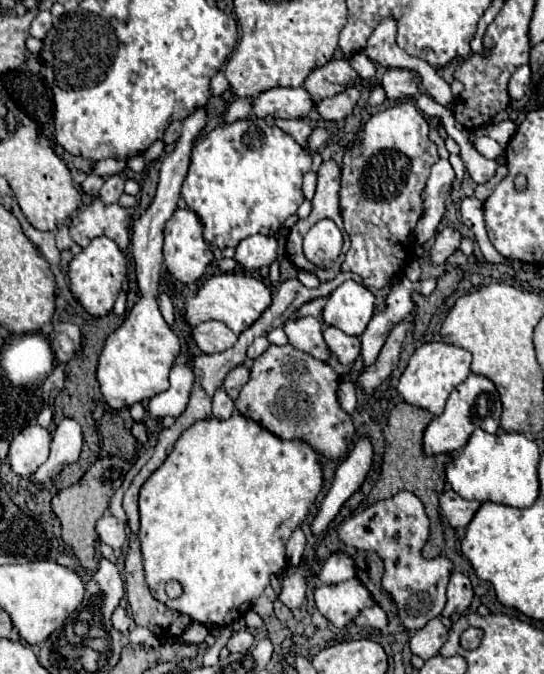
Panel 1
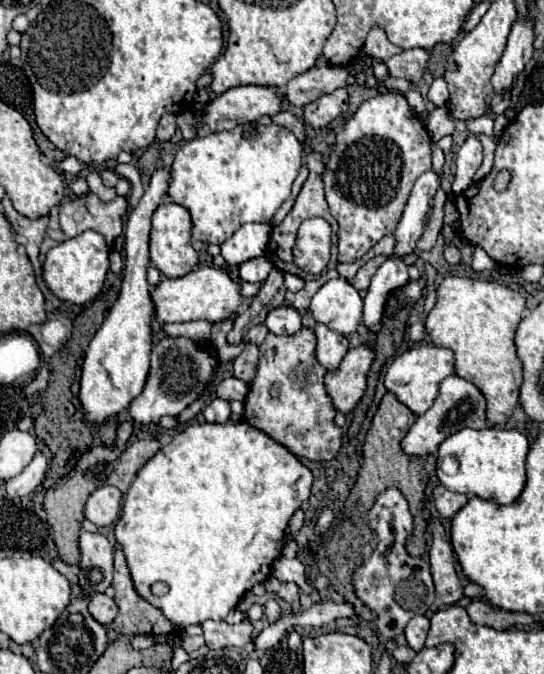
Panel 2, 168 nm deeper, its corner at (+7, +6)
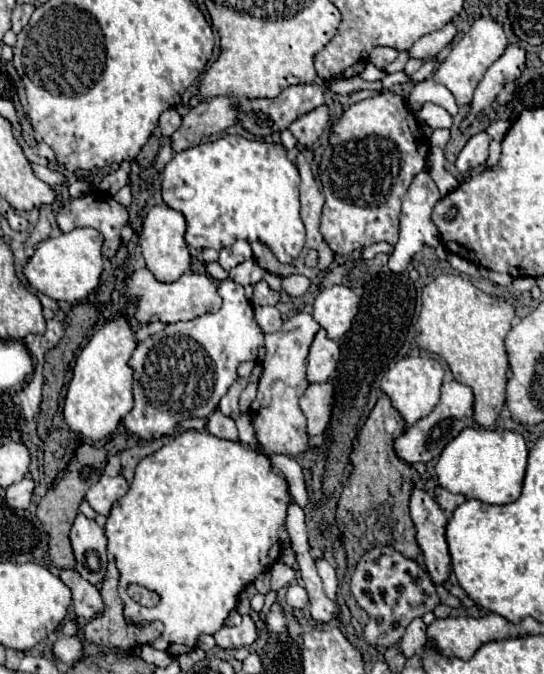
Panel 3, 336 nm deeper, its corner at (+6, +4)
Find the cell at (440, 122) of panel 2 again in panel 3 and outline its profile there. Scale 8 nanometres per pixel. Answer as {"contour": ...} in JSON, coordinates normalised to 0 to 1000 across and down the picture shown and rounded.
{"contour":[[[781,153],[774,165],[767,168],[770,177],[778,177],[792,191],[829,191],[833,188],[833,174],[807,156]]]}

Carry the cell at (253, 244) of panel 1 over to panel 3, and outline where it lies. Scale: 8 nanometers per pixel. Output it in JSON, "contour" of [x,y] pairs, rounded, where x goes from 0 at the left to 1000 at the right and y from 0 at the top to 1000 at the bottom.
{"contour":[[[439,355],[439,358],[432,358],[428,364],[421,364],[421,366],[414,366],[406,375],[403,375],[403,393],[410,396],[410,399],[428,399],[428,396],[436,396],[439,390],[447,390],[447,387],[454,387],[454,384],[465,384],[465,378],[461,378],[461,364],[454,361],[454,358],[447,358],[447,355]]]}

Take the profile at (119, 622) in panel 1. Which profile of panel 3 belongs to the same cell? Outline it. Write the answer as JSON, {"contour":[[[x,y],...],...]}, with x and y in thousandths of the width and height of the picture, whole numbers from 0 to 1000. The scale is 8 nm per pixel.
{"contour":[[[138,844],[108,847],[108,859],[134,880],[134,901],[142,915],[149,915],[153,921],[167,921],[189,912],[189,886],[175,868],[160,865]]]}

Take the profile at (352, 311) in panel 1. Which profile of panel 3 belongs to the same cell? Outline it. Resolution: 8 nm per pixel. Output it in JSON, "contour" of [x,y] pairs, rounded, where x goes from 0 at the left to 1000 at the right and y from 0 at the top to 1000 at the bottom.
{"contour":[[[601,426],[579,441],[575,473],[601,491],[608,503],[623,503],[645,488],[660,450],[660,441],[642,426]]]}

